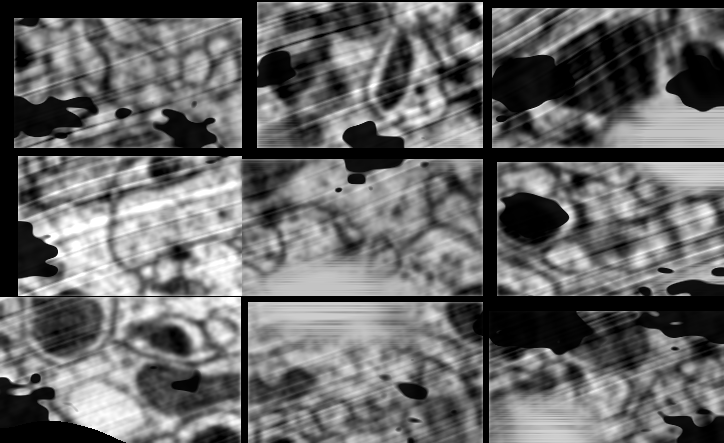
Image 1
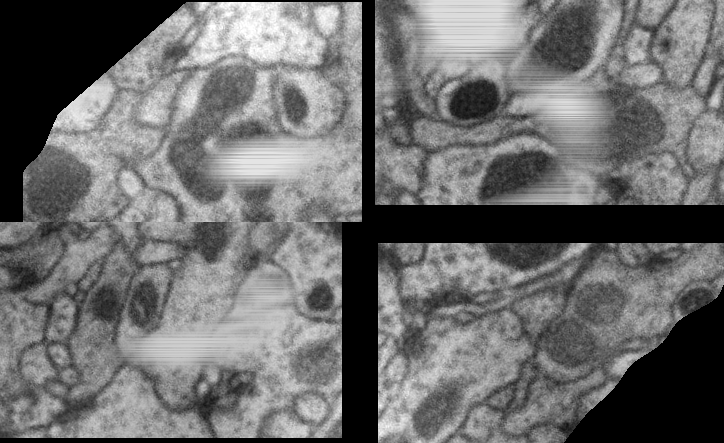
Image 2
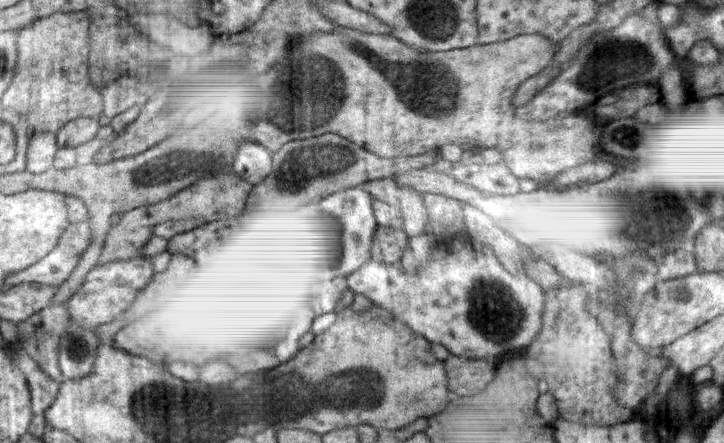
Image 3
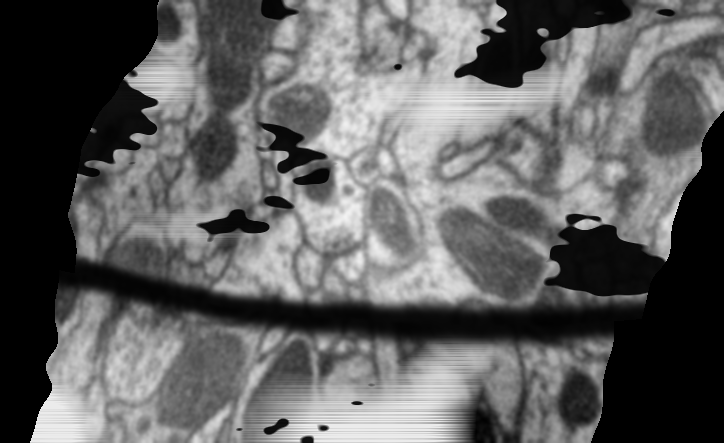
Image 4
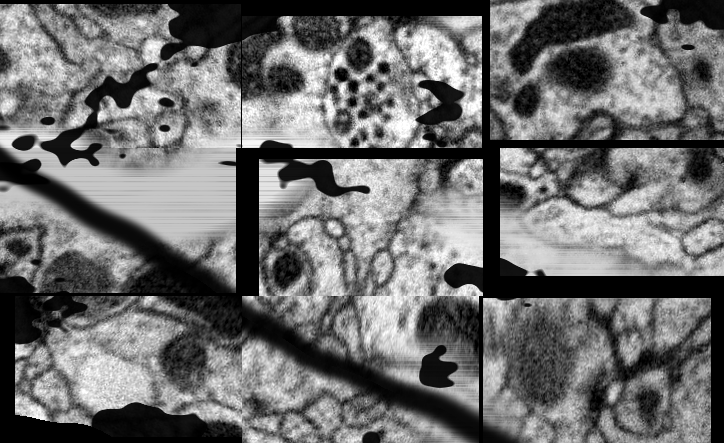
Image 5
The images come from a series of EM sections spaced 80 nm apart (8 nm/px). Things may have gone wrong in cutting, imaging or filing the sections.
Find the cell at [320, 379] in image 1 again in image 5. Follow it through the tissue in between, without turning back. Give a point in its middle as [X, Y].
[126, 368]

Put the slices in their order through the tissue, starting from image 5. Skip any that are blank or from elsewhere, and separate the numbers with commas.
5, 1, 2, 4, 3

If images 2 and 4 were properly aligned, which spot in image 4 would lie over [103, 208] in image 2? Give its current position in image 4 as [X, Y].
[621, 113]

